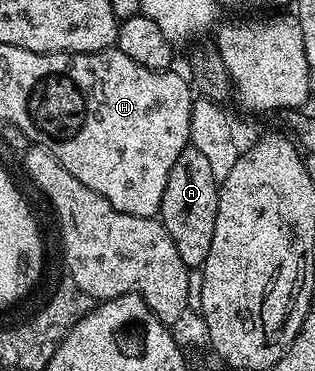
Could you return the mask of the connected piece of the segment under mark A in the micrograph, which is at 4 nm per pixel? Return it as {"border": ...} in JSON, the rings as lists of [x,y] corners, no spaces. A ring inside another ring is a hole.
{"border":[[[189,147],[178,155],[178,163],[170,167],[170,179],[166,179],[166,191],[162,191],[162,203],[158,220],[166,227],[182,263],[196,271],[203,266],[206,255],[210,255],[210,242],[214,239],[214,219],[218,215],[220,186],[214,179],[209,160],[196,148]]]}

